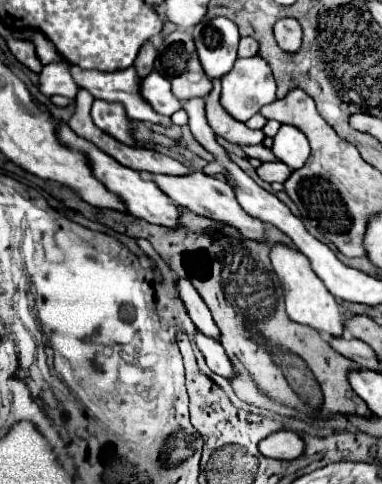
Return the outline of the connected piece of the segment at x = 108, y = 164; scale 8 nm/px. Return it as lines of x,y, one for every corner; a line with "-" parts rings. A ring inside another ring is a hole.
61,123
59,131
61,131
59,135
61,135
63,143
67,143
67,145
73,147
73,149
81,149
81,151
87,153
87,157
89,157
89,161
91,161
93,175
99,177
99,181
103,181
105,187
111,189
111,193
119,195
119,197
125,201
125,205
127,205
127,209
129,209
131,215
135,215
135,217
139,217
139,219
143,219
143,221
149,221
149,223
153,223
153,225
169,227
169,229
179,229
179,227
181,227
177,205
153,183
153,179
141,177
141,173
119,165
117,161
113,161
113,157
109,157
109,155
105,155
103,151
95,149
93,143
89,143
89,141
85,141
85,139
77,137
77,135
67,127
67,123

